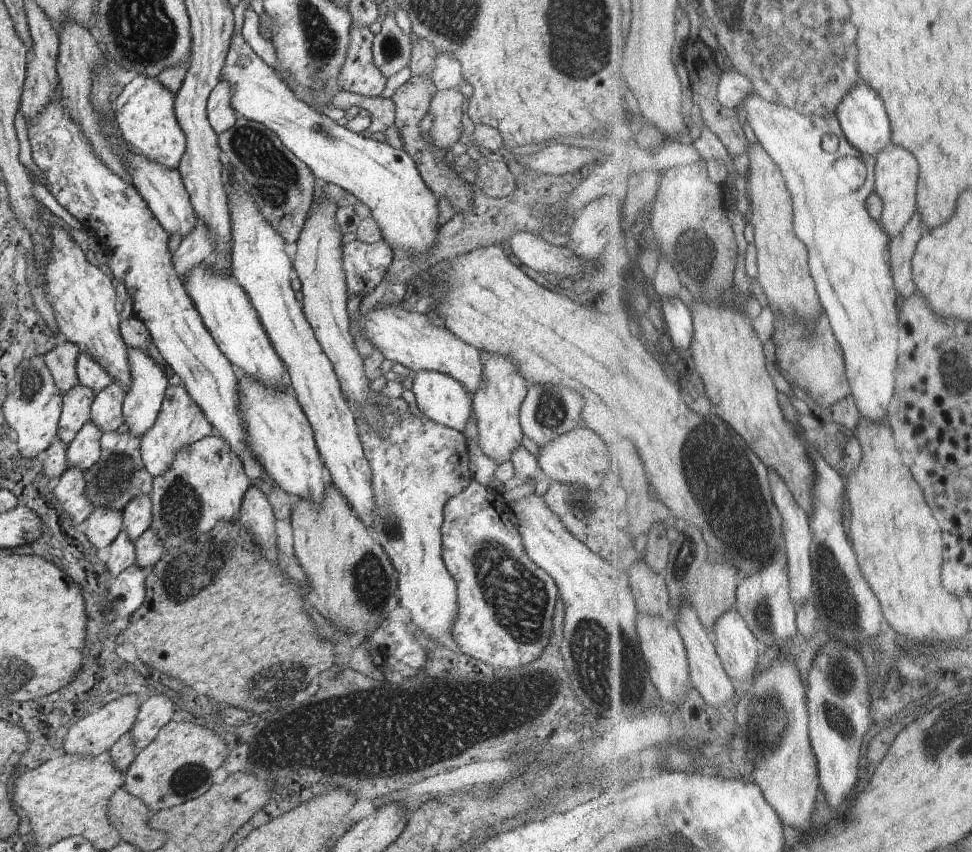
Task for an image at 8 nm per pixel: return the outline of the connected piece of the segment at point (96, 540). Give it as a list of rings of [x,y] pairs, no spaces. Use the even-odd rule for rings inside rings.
[[[98,506],[84,521],[86,538],[96,550],[110,546],[120,534],[124,524],[123,510],[112,510],[108,506]]]

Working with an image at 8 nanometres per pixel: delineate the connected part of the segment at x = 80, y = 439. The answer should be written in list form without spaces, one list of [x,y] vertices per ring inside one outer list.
[[[89,420],[68,445],[68,469],[78,468],[85,471],[98,462],[102,452],[100,438],[103,435],[98,428],[100,426],[96,426],[96,422],[92,424],[92,420]]]

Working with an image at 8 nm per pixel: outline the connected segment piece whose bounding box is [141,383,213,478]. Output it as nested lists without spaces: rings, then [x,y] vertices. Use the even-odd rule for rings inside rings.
[[[182,383],[168,386],[156,422],[142,437],[142,462],[144,462],[146,470],[154,478],[164,474],[168,470],[168,466],[172,466],[172,458],[176,458],[176,454],[184,446],[190,446],[190,444],[198,442],[202,438],[212,436],[212,428],[212,424],[208,422],[208,418],[200,410],[200,406],[196,402],[192,402],[192,398],[188,396],[188,392],[186,392]]]

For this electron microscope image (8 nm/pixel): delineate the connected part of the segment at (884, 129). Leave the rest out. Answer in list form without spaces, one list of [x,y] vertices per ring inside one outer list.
[[[868,84],[856,86],[852,90],[852,94],[848,94],[848,98],[844,98],[842,106],[838,106],[835,113],[838,114],[842,128],[850,138],[850,142],[854,146],[858,146],[864,154],[878,157],[894,142],[894,126],[892,126],[892,118],[886,108],[886,102],[880,96],[880,92]]]

